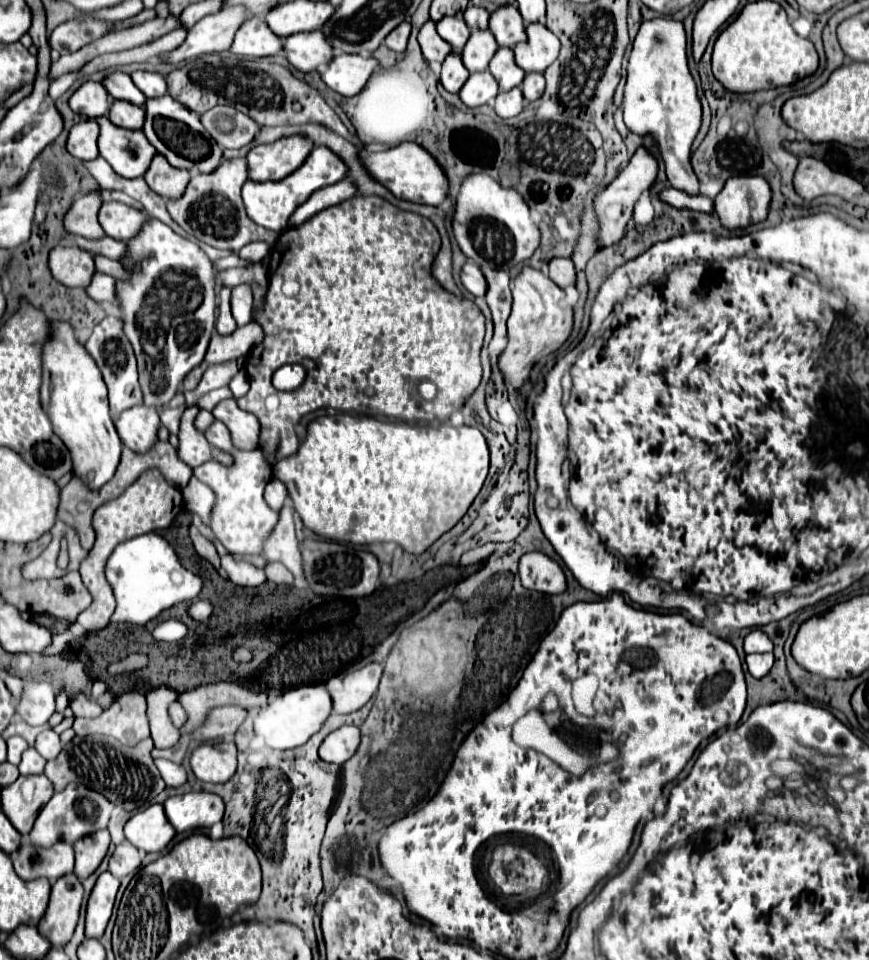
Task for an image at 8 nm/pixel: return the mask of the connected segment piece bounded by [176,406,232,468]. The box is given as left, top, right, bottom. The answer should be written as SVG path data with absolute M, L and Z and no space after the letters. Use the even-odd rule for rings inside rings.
M188 406L182 414L182 420L180 420L180 432L178 432L178 458L188 464L190 468L196 468L204 462L220 462L222 466L232 466L232 456L224 450L216 450L214 446L210 446L210 442L206 440L204 432L200 432L196 426L194 426L194 420L198 416L200 408L196 406Z

